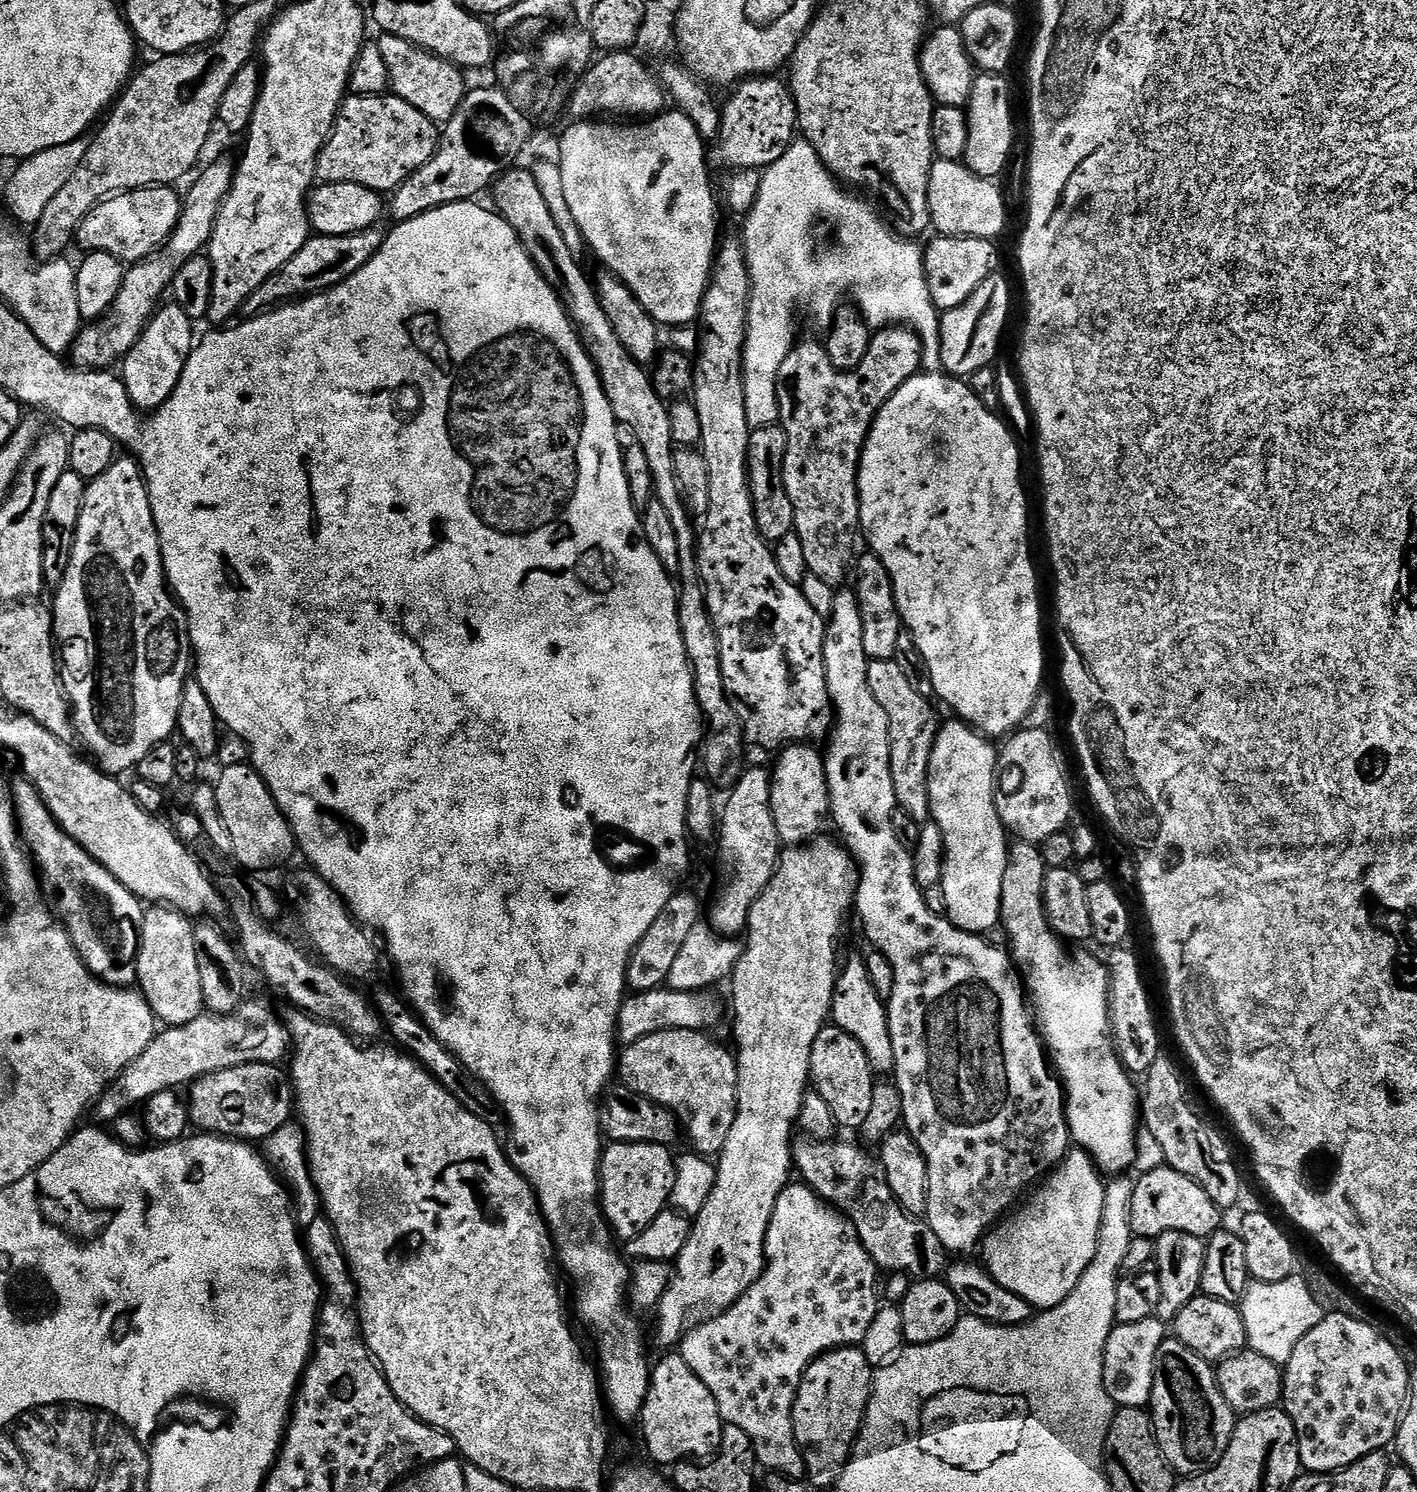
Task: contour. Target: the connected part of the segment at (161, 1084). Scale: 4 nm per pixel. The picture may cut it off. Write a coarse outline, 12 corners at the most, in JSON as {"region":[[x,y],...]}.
{"region":[[251,1000],[161,1027],[94,1105],[111,1122],[230,1066],[280,1064],[285,1021]]}

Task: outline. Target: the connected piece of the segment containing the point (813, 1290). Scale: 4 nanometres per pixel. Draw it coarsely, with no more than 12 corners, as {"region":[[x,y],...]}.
{"region":[[811,1188],[778,1194],[756,1281],[678,1355],[757,1461],[802,1464],[792,1407],[856,1346],[877,1269]]}

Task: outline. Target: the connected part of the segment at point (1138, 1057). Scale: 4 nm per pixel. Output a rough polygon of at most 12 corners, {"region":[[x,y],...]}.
{"region":[[1107,953],[1108,1020],[1129,1073],[1162,1055],[1140,960]]}

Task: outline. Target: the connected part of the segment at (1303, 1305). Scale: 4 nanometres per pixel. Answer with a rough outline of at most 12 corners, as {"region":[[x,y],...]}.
{"region":[[1300,1274],[1249,1283],[1247,1347],[1281,1366],[1326,1315]]}

